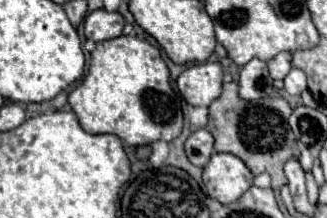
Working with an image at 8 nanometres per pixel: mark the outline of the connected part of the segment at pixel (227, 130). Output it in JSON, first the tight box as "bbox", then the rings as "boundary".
{"bbox":[207,83,299,191],"boundary":[[[225,83],[223,93],[219,99],[215,99],[209,105],[209,123],[207,129],[215,137],[215,149],[227,151],[237,155],[245,161],[245,165],[253,171],[253,175],[259,175],[267,171],[273,179],[273,189],[279,191],[287,177],[283,173],[283,165],[289,159],[299,157],[299,149],[295,145],[295,135],[291,133],[291,127],[287,123],[289,115],[293,113],[293,107],[283,97],[271,97],[267,103],[263,101],[245,101],[237,93],[237,83]]]}

